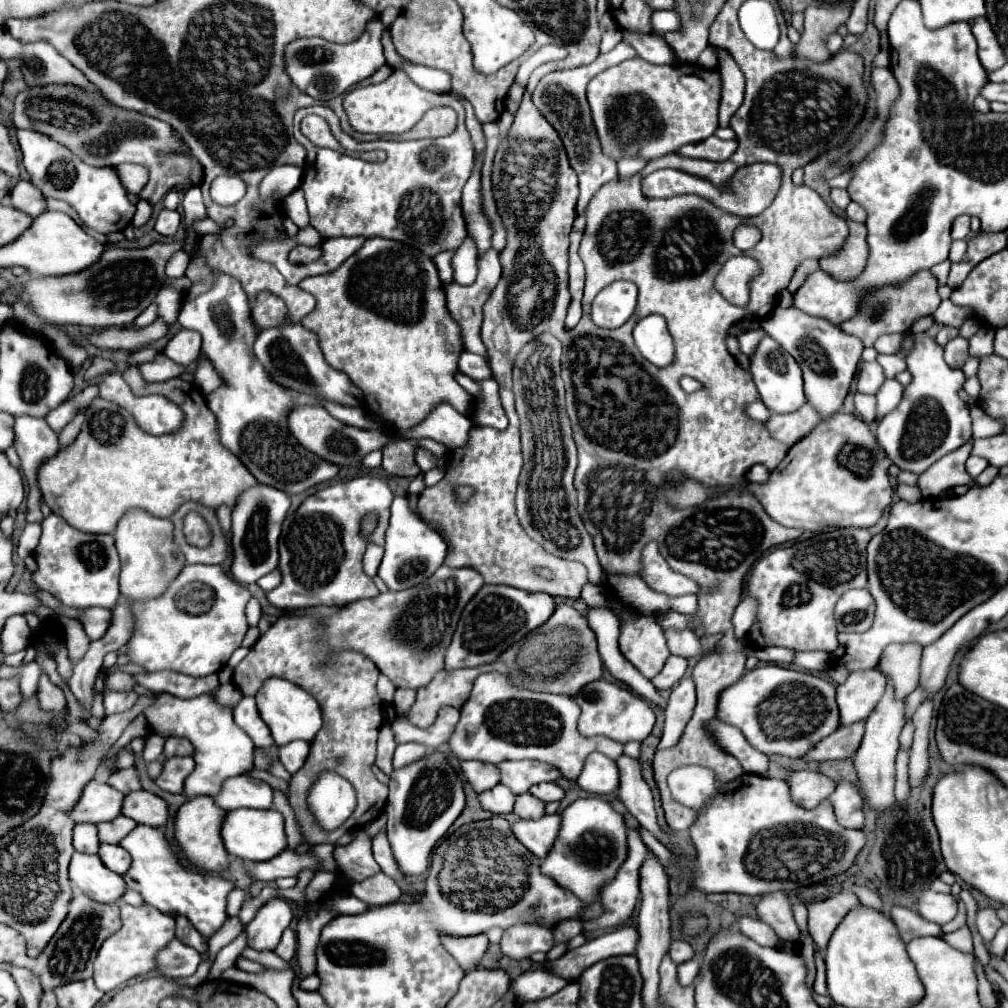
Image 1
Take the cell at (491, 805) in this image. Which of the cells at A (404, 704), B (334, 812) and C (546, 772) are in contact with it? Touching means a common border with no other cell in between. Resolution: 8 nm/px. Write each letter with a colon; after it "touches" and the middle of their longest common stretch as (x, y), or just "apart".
A: apart
B: apart
C: touches (508, 789)

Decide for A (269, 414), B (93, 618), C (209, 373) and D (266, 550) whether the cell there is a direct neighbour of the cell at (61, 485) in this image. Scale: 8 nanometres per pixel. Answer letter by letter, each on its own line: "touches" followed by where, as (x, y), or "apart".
A: touches (225, 446)
B: apart
C: touches (197, 386)
D: touches (243, 493)

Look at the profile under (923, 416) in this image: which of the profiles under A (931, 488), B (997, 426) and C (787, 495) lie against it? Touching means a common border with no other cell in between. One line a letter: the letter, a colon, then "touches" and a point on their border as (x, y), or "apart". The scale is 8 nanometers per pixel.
A: touches (945, 454)
B: touches (971, 423)
C: touches (880, 446)

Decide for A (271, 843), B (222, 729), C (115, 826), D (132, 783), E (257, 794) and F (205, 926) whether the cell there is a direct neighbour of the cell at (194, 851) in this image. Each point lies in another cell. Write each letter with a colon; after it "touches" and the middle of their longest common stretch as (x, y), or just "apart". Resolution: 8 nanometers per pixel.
A: touches (222, 838)
B: touches (201, 795)
C: apart
D: apart
E: touches (217, 805)
F: touches (206, 873)

